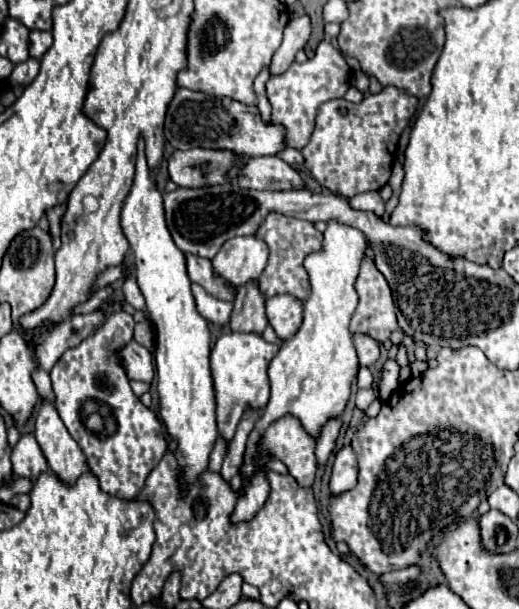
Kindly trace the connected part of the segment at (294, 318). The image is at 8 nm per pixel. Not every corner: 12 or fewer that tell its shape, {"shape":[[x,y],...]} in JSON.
{"shape":[[273,296],[267,320],[289,340],[303,320],[303,304],[293,296]]}

